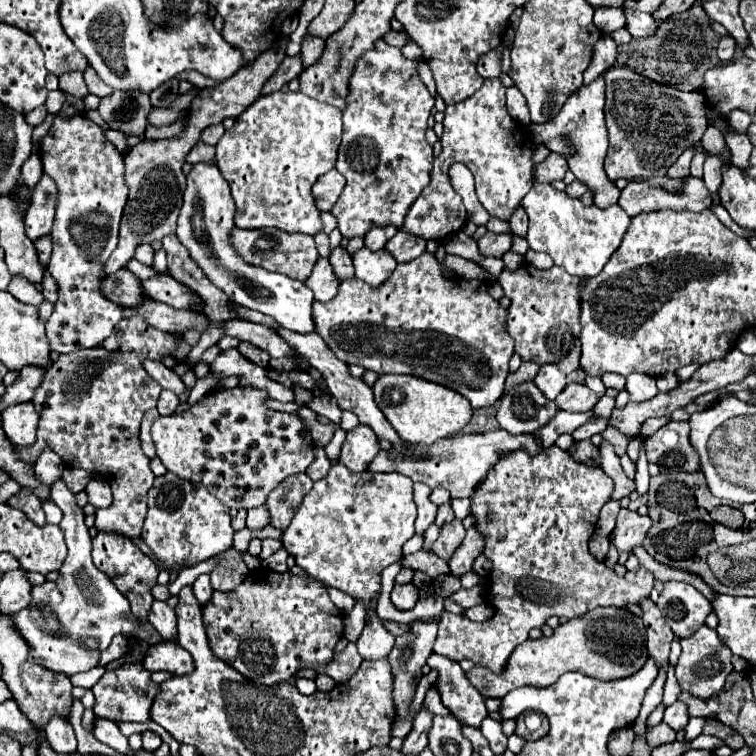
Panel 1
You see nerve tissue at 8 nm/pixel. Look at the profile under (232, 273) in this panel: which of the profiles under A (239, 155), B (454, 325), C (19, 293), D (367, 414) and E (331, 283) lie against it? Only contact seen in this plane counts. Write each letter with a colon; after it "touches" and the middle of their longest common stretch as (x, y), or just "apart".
A: touches (230, 191)
B: touches (312, 316)
C: apart
D: touches (273, 319)
E: touches (310, 290)

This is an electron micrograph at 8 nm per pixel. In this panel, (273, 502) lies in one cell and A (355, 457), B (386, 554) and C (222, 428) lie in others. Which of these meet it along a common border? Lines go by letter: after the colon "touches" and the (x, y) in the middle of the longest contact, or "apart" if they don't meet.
A: apart
B: touches (298, 506)
C: touches (280, 483)

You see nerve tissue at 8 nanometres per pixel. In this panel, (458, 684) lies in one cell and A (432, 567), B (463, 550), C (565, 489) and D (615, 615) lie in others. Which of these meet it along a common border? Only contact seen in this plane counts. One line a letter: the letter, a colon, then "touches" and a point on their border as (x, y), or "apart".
A: apart
B: apart
C: touches (445, 656)
D: touches (473, 686)

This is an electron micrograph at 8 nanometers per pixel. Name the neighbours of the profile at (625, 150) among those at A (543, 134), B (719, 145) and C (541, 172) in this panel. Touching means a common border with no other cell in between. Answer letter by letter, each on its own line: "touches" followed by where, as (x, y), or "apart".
A: touches (606, 131)
B: touches (704, 132)
C: apart

